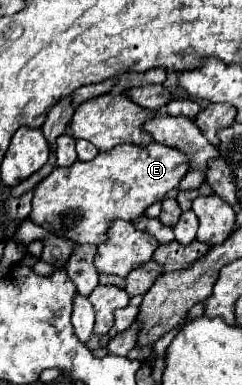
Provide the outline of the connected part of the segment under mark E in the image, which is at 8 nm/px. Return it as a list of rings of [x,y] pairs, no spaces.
[[[121,144],[115,146],[109,152],[99,152],[93,160],[81,162],[77,160],[69,168],[55,168],[47,178],[43,178],[33,192],[33,210],[29,214],[31,222],[43,226],[47,232],[79,242],[79,244],[101,244],[105,242],[105,230],[109,224],[117,218],[121,220],[135,220],[145,214],[145,210],[157,202],[163,200],[167,192],[177,188],[179,180],[185,176],[189,168],[189,162],[183,152],[163,146],[163,144],[151,144],[147,148],[131,146],[131,144]]]

